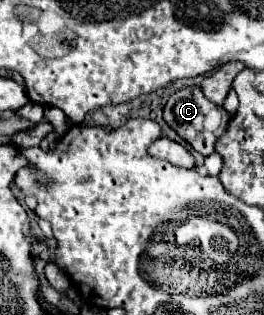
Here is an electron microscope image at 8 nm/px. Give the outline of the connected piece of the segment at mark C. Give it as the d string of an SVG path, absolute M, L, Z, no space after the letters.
M188 86L188 88L182 88L178 92L174 92L166 106L164 106L164 120L186 140L192 144L194 150L198 150L200 154L204 156L210 156L214 152L214 146L218 142L218 138L222 138L222 134L226 134L226 126L228 126L228 120L230 116L226 114L224 108L212 104L200 86Z

